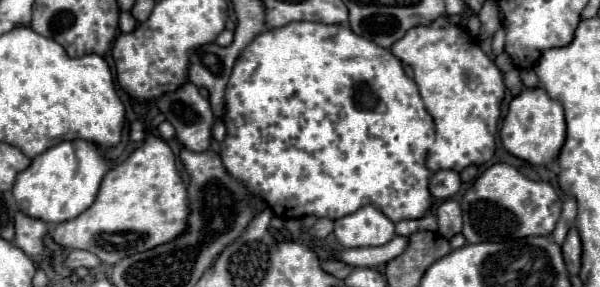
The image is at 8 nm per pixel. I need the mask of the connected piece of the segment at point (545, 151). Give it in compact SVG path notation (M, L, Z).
M543 88L523 90L517 98L511 100L509 112L503 120L499 136L501 136L501 142L507 152L511 152L513 156L517 156L529 164L547 166L549 162L557 162L559 152L565 144L565 136L567 136L563 106L557 100L549 100L549 96Z

